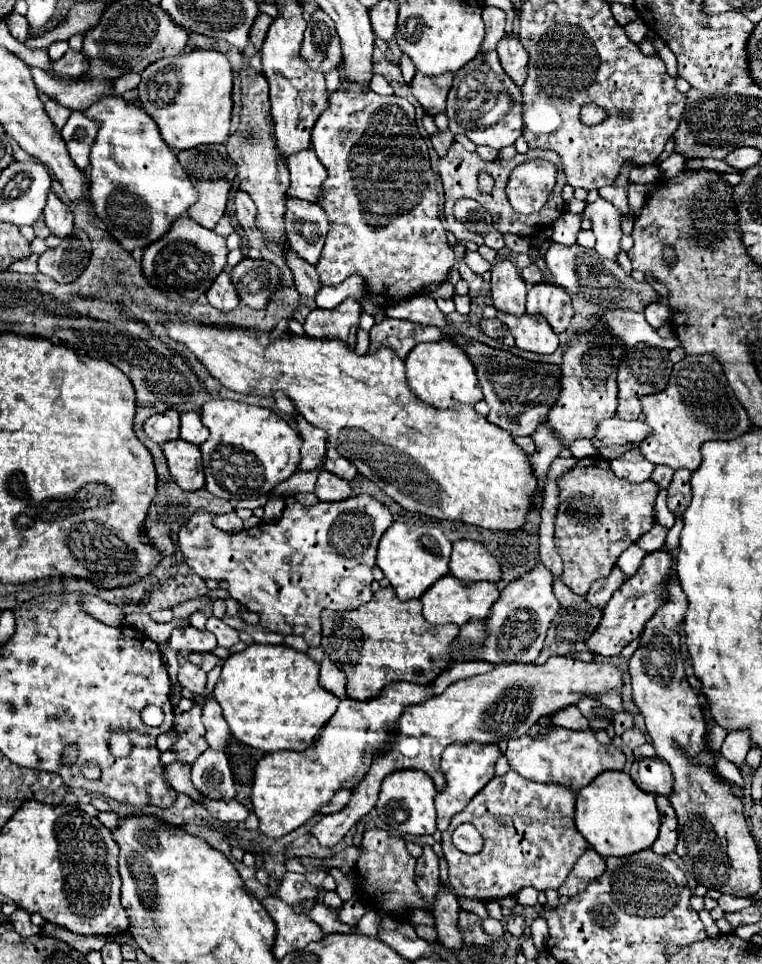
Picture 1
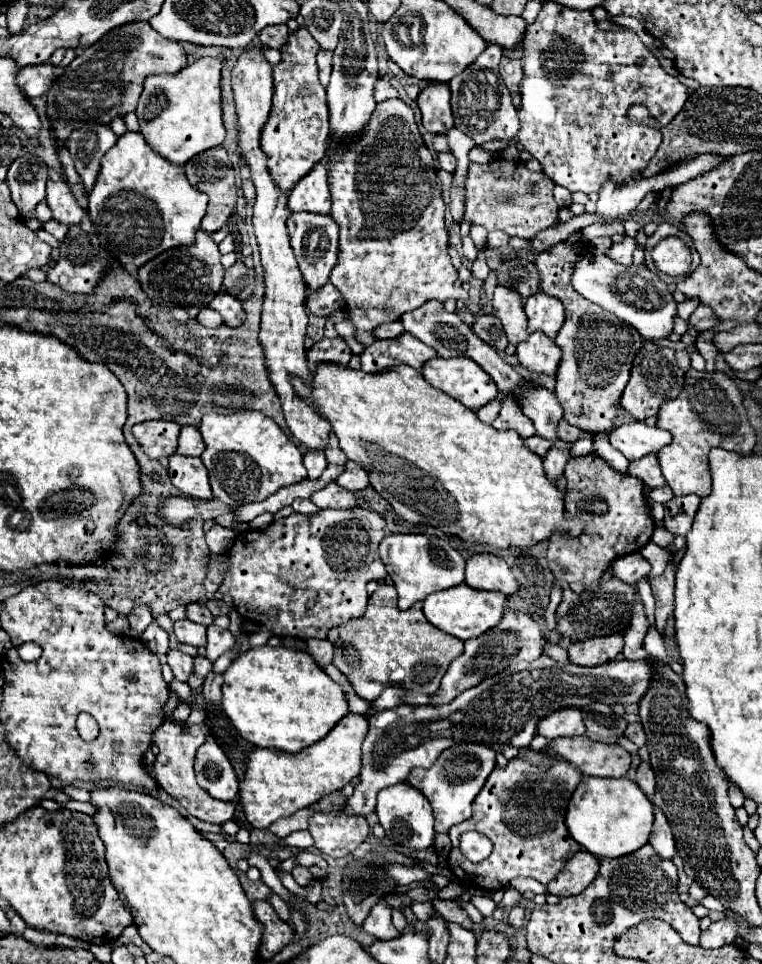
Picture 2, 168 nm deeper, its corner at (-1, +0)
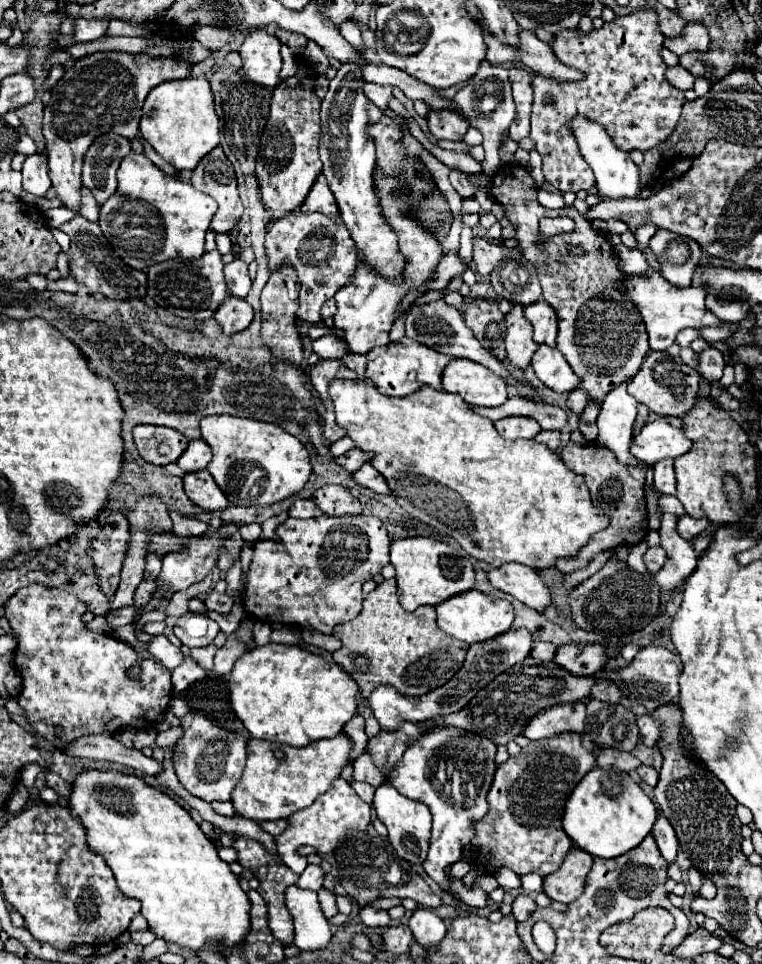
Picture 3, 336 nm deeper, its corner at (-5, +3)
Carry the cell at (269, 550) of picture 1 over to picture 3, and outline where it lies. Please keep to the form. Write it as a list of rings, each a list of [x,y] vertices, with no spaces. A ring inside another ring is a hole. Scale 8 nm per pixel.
[[[319,516],[311,520],[287,518],[275,530],[273,540],[255,542],[255,554],[249,566],[249,580],[245,592],[245,610],[263,624],[287,624],[301,626],[315,632],[331,634],[337,624],[353,620],[361,612],[363,604],[363,582],[371,580],[381,572],[385,564],[389,564],[389,546],[391,540],[387,536],[385,524],[375,516]]]

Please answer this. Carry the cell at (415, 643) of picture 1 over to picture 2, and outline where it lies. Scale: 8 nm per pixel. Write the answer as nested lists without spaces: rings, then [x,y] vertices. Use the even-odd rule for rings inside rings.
[[[381,583],[369,597],[367,611],[359,619],[351,619],[329,631],[329,641],[335,645],[333,665],[347,675],[355,693],[361,699],[375,701],[389,685],[419,689],[419,693],[435,693],[449,663],[463,653],[463,643],[457,637],[435,629],[423,615],[421,603],[407,611],[397,607],[397,591],[393,585]]]

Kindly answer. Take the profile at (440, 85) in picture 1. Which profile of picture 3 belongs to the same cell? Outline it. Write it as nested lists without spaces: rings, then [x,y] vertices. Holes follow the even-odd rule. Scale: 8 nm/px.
[[[431,110],[427,116],[427,124],[429,124],[429,132],[435,138],[441,140],[463,140],[469,122],[465,122],[465,118],[461,118],[457,112],[453,110]]]

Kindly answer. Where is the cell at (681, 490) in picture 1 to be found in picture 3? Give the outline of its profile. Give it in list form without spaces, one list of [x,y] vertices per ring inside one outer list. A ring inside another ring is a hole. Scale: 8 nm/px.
[[[683,514],[681,520],[679,520],[679,524],[677,524],[677,528],[679,528],[679,534],[681,534],[685,540],[693,542],[701,532],[705,532],[705,530],[709,528],[709,522],[707,522],[705,518],[695,520],[695,518]]]

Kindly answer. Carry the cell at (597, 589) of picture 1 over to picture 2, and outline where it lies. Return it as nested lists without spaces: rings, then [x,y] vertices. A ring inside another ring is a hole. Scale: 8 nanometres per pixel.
[[[629,553],[627,557],[619,557],[613,565],[613,577],[619,581],[625,581],[627,585],[635,585],[639,579],[647,577],[649,563],[641,557],[641,553]]]

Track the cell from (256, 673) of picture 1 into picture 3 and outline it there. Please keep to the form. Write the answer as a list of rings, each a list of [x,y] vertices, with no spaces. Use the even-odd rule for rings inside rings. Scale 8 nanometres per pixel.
[[[267,644],[245,652],[233,666],[231,680],[231,706],[237,718],[243,722],[253,738],[271,742],[283,742],[289,746],[307,746],[315,740],[333,738],[341,732],[343,724],[357,714],[357,692],[359,686],[343,672],[339,664],[327,662],[323,656],[289,644]]]

